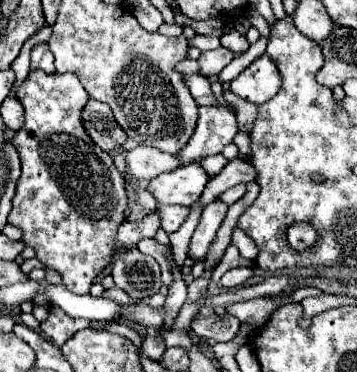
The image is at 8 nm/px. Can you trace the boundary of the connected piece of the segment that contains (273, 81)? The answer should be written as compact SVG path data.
M265 54L245 68L231 84L229 90L251 104L263 104L271 100L281 88L281 74L275 62Z

